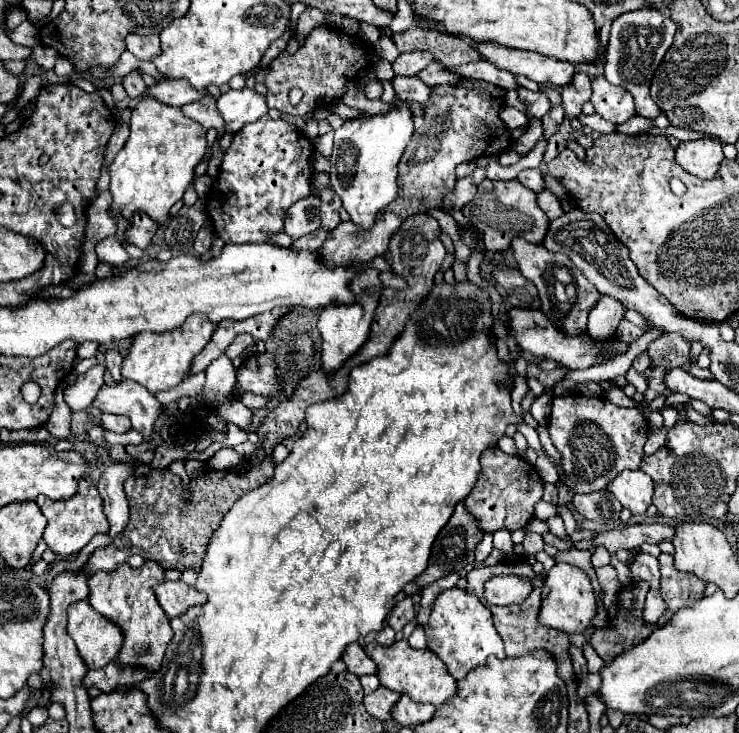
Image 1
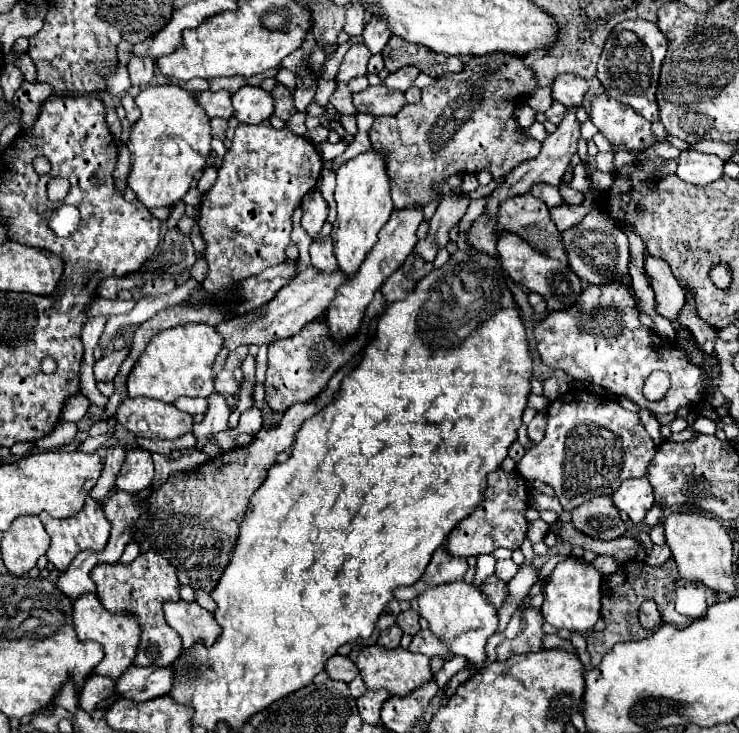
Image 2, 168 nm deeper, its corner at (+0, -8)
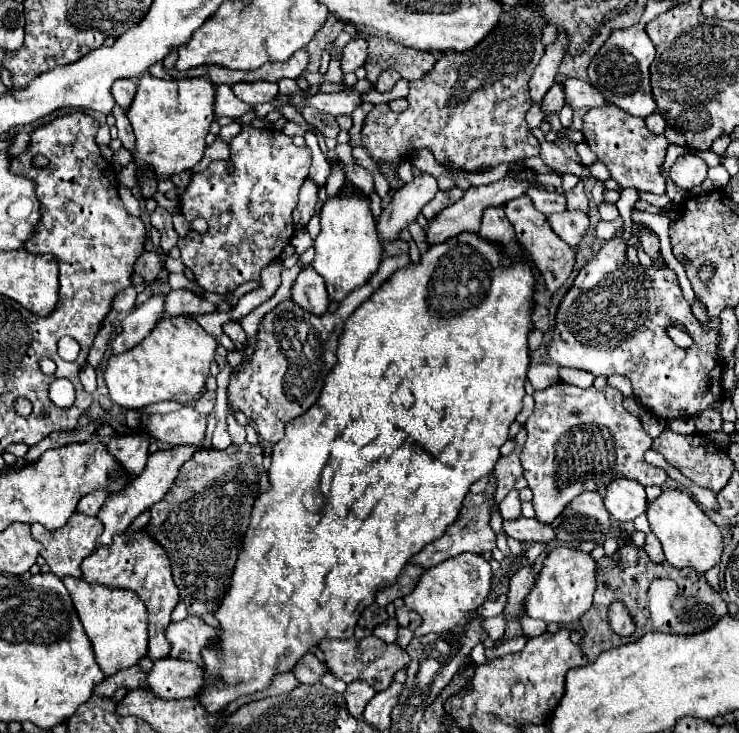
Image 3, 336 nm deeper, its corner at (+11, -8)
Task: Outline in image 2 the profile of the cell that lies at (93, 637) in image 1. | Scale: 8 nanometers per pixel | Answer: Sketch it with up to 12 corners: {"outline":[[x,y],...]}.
{"outline":[[95,594],[73,604],[79,640],[99,642],[95,674],[117,680],[133,664],[135,616],[109,614]]}

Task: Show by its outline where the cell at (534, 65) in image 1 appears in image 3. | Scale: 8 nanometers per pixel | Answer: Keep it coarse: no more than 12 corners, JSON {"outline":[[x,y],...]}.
{"outline":[[566,78],[566,102],[600,108],[604,96],[580,78]]}

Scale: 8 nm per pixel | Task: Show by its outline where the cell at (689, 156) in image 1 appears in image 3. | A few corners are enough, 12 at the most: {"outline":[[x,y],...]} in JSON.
{"outline":[[686,154],[670,168],[670,178],[682,190],[704,182],[708,166]]}

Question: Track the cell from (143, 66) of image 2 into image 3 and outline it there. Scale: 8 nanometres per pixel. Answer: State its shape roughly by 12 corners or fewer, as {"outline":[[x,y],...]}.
{"outline":[[116,80],[112,96],[124,110],[130,108],[136,84],[132,80]]}

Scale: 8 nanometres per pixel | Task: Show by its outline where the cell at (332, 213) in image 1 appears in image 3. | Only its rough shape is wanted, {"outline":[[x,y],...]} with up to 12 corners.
{"outline":[[312,266],[292,286],[292,300],[314,316],[326,314],[324,280]]}

